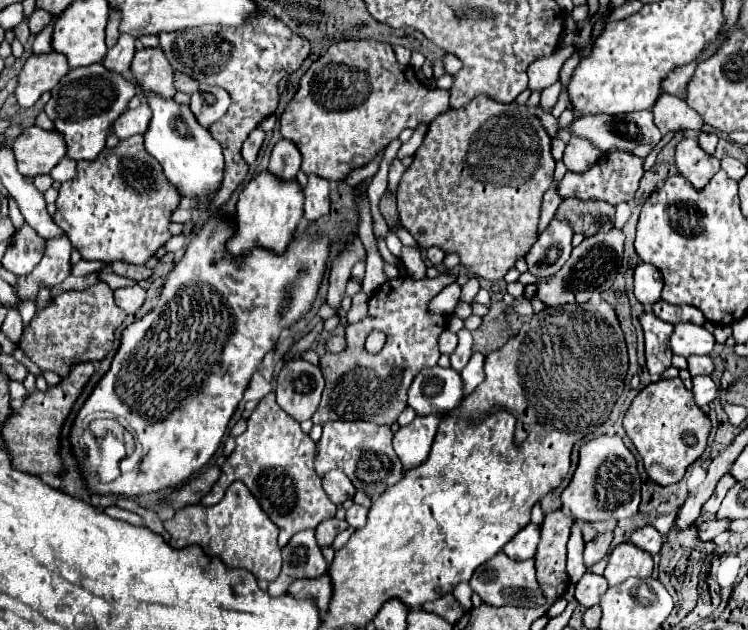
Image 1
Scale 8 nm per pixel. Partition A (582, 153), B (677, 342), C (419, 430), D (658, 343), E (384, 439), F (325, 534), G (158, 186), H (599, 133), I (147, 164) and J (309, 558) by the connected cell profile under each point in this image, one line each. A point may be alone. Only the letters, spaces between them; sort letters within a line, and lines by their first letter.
A
B
C
D
E
F
G I
H
J

